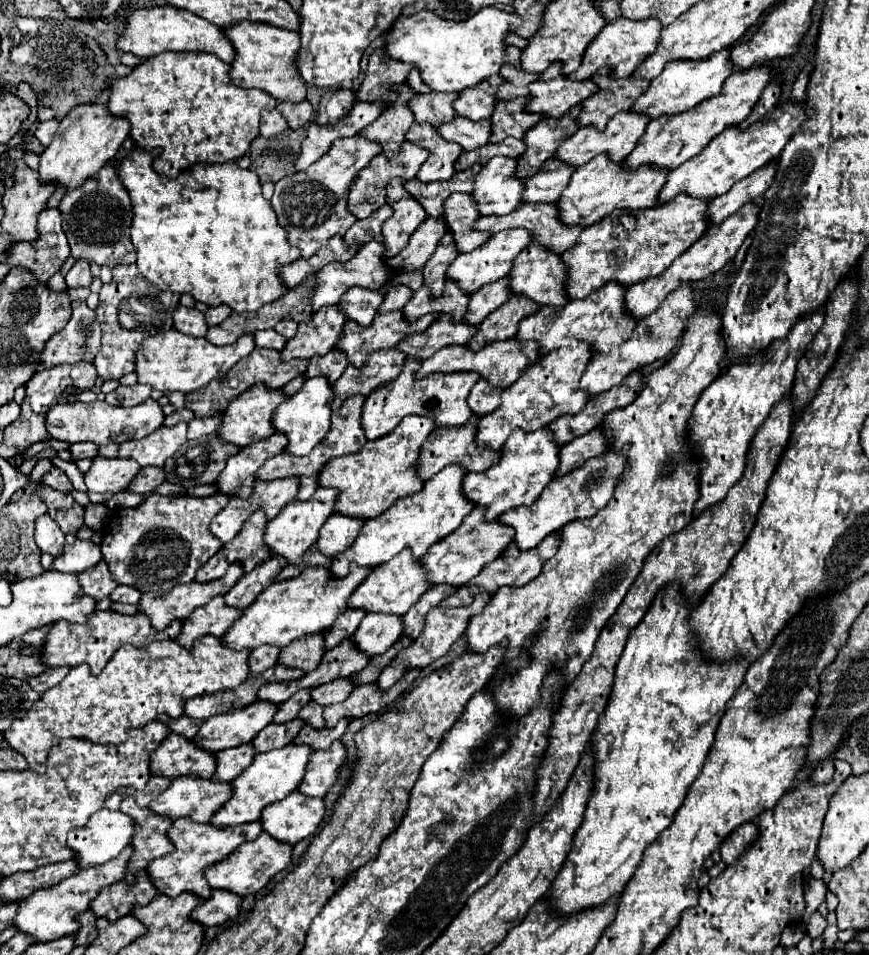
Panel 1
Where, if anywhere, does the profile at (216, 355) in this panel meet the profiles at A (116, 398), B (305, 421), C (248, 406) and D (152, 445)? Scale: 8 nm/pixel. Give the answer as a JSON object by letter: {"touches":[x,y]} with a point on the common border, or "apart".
{"A":{"touches":[145,383]},"B":"apart","C":"apart","D":"apart"}

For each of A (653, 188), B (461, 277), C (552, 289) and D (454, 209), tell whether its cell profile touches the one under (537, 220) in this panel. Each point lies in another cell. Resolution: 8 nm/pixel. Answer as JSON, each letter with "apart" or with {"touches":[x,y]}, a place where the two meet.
{"A":{"touches":[562,222]},"B":{"touches":[516,228]},"C":{"touches":[545,248]},"D":{"touches":[478,230]}}

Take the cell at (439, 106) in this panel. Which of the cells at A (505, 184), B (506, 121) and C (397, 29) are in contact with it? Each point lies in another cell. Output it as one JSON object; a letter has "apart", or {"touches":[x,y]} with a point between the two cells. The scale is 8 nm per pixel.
{"A":"apart","B":"apart","C":{"touches":[444,92]}}

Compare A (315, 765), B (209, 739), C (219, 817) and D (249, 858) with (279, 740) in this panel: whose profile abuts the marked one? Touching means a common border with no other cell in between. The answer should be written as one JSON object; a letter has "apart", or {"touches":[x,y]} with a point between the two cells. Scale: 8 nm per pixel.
{"A":"apart","B":{"touches":[259,731]},"C":{"touches":[275,748]},"D":"apart"}

